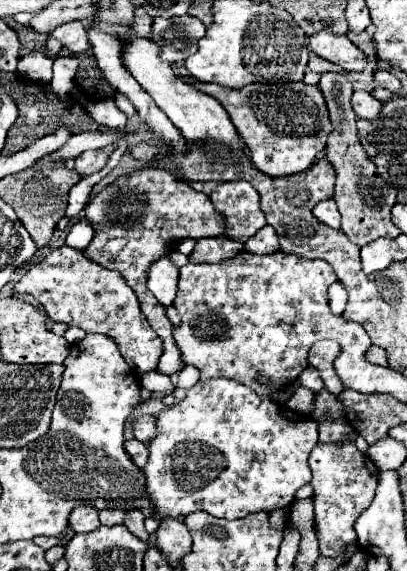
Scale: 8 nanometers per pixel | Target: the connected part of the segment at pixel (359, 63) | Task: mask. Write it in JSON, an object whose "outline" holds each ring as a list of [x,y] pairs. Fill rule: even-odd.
{"outline":[[[320,31],[310,37],[310,47],[316,55],[340,65],[346,71],[362,71],[366,67],[366,55],[346,35]]]}

